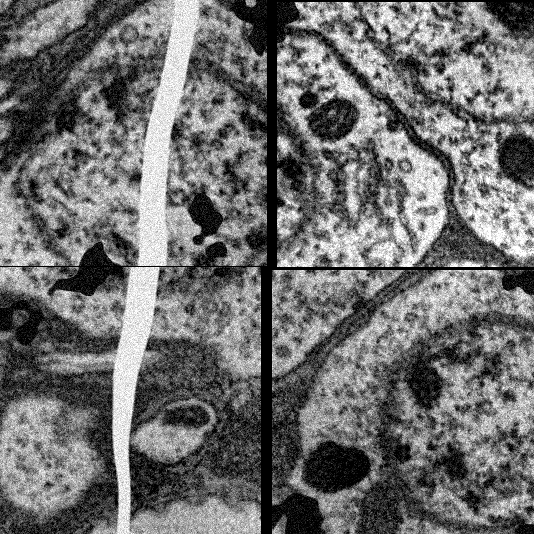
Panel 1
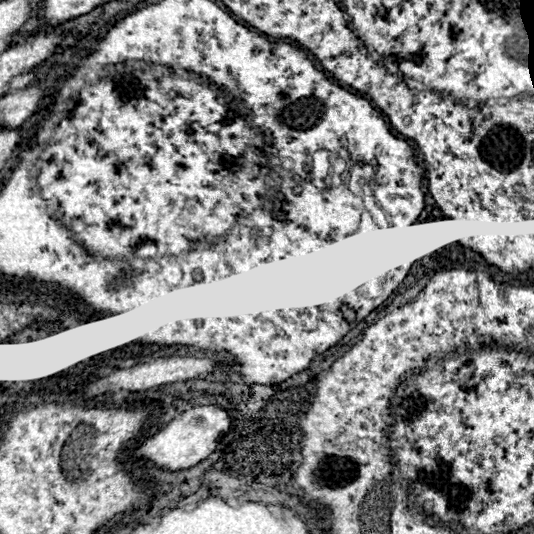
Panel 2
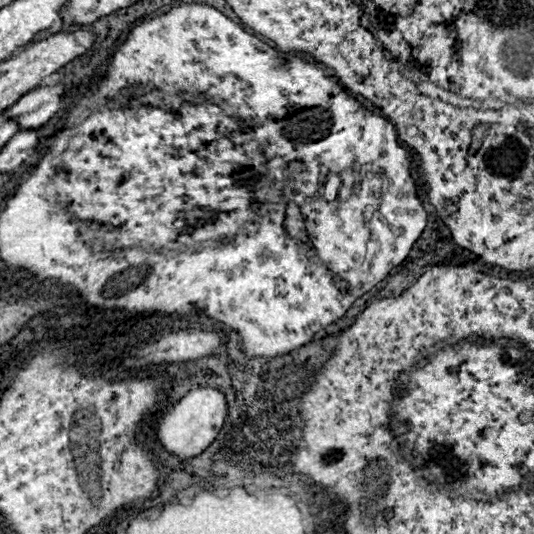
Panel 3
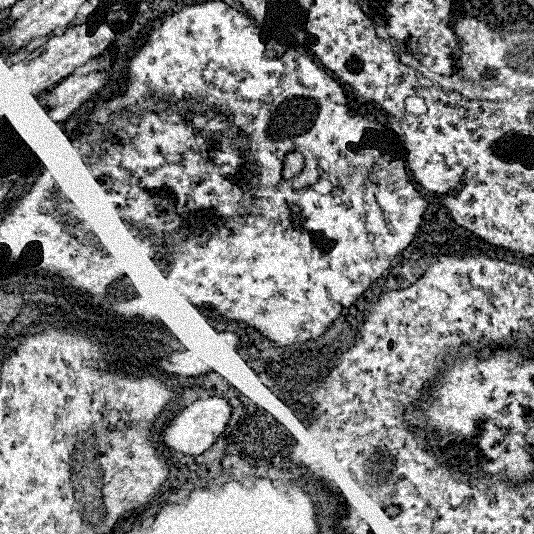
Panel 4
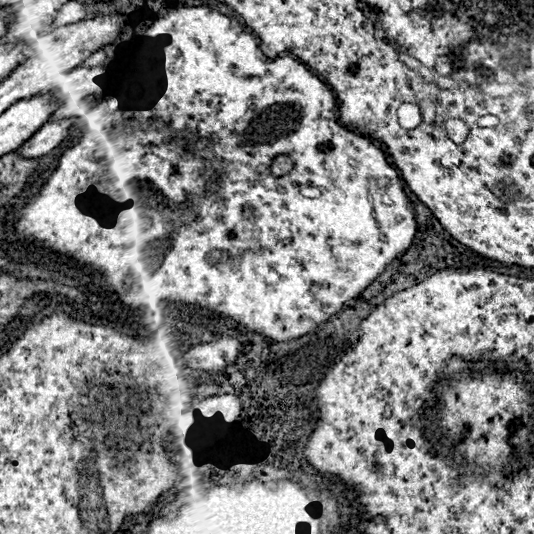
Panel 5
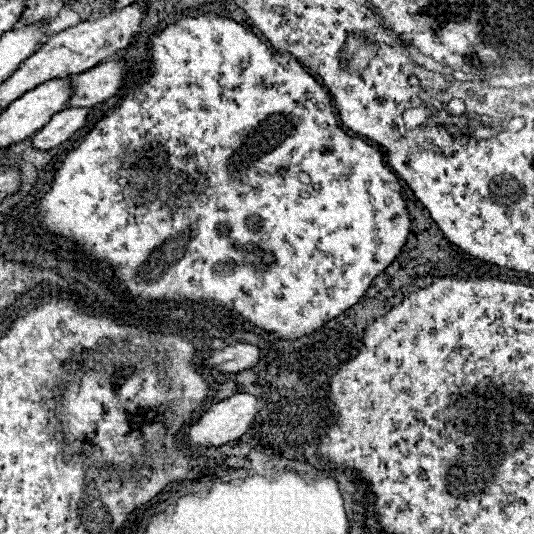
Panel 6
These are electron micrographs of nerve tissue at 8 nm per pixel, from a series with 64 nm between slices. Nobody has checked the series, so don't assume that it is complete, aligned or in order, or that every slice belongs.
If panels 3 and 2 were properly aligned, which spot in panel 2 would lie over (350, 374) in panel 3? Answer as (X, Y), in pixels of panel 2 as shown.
(359, 390)

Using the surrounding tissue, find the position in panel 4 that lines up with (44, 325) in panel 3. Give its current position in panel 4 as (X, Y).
(41, 322)

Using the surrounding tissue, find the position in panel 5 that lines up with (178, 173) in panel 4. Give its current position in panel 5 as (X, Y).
(158, 165)

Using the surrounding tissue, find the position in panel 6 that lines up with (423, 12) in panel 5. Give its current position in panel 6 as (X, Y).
(429, 14)

